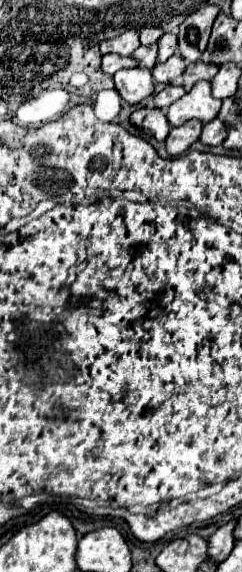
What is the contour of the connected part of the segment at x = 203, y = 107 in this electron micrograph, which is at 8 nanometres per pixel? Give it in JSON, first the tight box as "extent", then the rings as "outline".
{"extent":[166,81,222,127],"outline":[[[198,81],[184,97],[180,97],[168,107],[166,117],[172,127],[184,125],[190,119],[200,119],[202,123],[208,123],[218,115],[220,105],[222,101],[214,99],[210,93],[210,83]]]}

